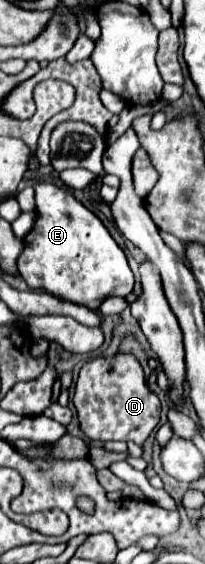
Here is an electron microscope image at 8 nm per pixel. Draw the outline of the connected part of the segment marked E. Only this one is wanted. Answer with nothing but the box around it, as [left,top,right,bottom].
[18,182,134,308]

